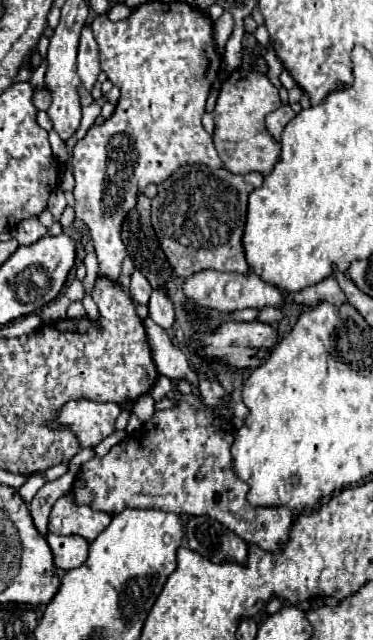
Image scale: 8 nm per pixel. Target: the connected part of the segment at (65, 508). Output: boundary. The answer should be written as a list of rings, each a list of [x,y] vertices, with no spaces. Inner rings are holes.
[[[65,495],[61,497],[49,515],[49,531],[57,535],[81,535],[87,541],[93,541],[107,525],[111,523],[111,515],[93,511],[85,505],[73,505],[73,501]]]

